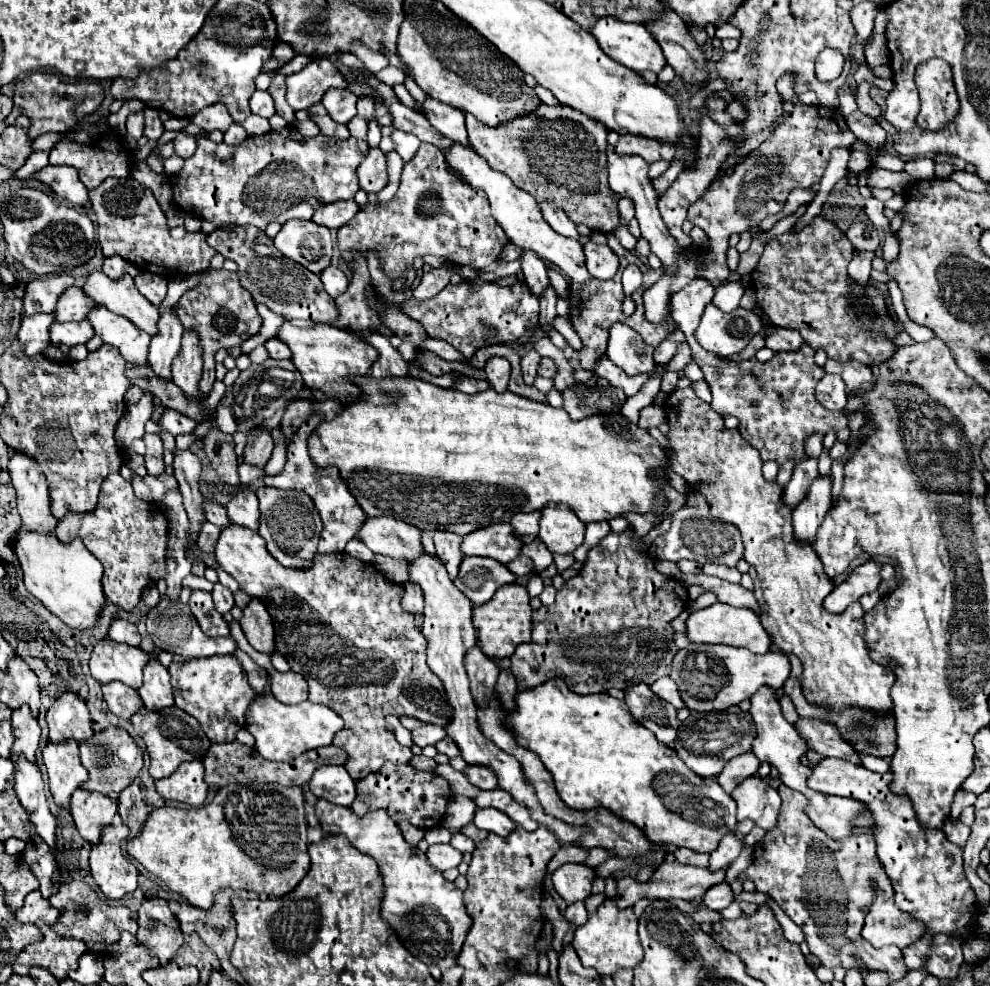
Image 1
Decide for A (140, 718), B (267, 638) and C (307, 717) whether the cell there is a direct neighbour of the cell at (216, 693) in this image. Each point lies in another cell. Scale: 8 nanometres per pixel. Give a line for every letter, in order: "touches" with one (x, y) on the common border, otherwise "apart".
A: touches (197, 722)
B: apart
C: touches (246, 711)

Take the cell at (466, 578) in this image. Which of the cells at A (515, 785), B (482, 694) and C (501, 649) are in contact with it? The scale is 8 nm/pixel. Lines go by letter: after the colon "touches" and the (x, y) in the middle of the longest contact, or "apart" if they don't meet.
A: touches (462, 592)
B: apart
C: touches (494, 594)

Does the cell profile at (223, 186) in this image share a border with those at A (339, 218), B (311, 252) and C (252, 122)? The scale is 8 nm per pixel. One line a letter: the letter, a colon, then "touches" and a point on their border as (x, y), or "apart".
A: touches (329, 203)
B: touches (297, 218)
C: touches (259, 135)

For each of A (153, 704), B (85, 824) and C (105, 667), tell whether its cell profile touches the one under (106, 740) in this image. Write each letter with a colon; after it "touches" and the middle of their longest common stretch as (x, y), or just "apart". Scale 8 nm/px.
A: apart
B: touches (97, 792)
C: apart

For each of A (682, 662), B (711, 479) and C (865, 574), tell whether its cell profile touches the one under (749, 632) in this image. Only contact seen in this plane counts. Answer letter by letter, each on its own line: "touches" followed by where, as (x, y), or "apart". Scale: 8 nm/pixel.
A: touches (733, 646)
B: touches (766, 631)
C: apart

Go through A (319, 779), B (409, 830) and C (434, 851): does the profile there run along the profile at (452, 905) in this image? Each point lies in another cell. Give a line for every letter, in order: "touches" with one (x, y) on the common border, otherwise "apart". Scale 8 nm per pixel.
A: touches (334, 804)
B: touches (404, 838)
C: touches (431, 863)

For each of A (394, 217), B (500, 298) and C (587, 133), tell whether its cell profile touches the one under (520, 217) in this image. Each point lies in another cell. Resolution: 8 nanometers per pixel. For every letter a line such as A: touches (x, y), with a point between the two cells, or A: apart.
A: touches (489, 206)
B: apart
C: touches (505, 174)

